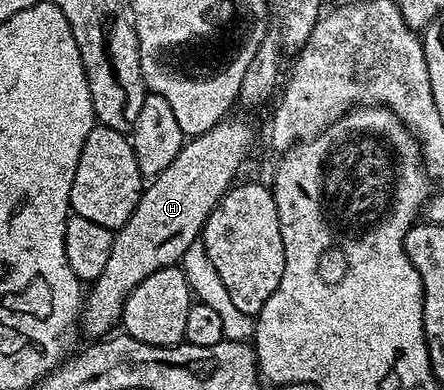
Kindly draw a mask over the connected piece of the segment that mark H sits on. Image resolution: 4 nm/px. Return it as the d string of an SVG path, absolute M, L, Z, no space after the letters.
M230 121L218 122L208 132L191 137L172 164L149 179L132 216L114 235L108 268L100 272L85 295L80 330L87 339L105 339L121 323L122 309L131 292L152 272L179 265L201 239L208 216L235 185L234 177L254 146L253 128L246 122Z

